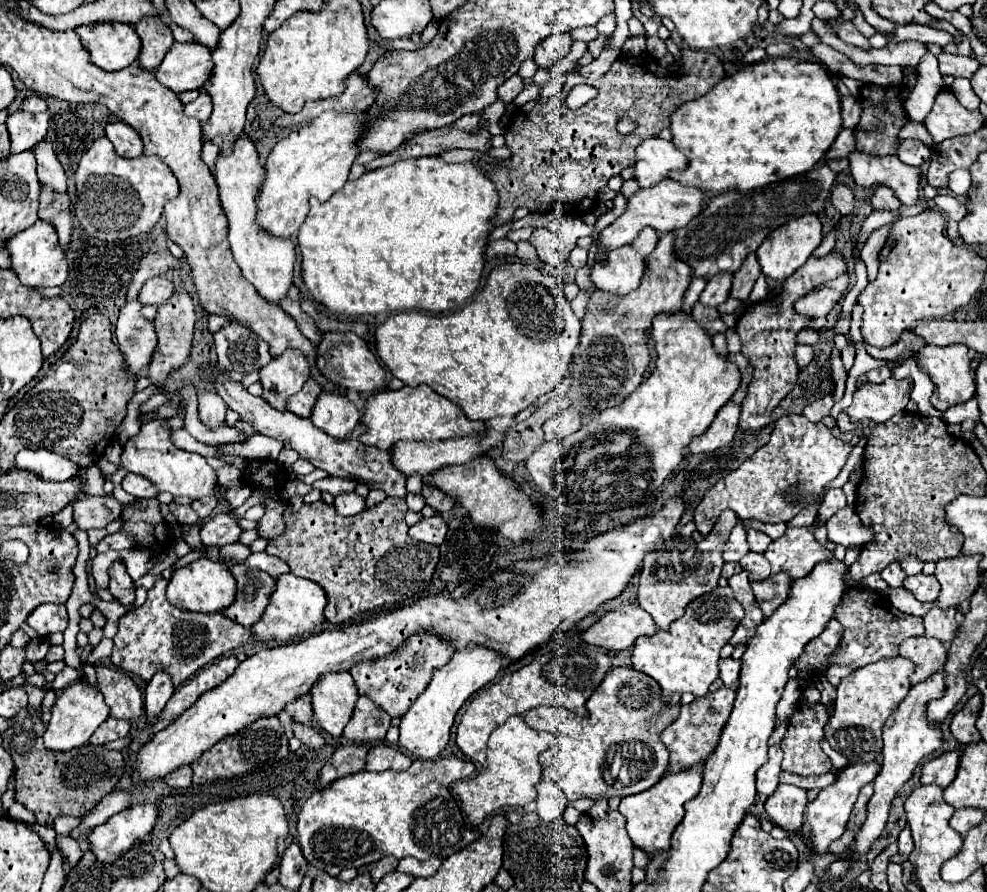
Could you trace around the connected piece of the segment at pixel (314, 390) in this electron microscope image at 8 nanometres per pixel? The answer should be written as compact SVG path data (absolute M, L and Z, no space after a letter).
M307 380L305 386L301 388L301 392L291 398L291 402L287 404L287 408L289 408L293 414L301 416L301 418L309 418L313 406L315 406L315 402L317 402L317 398L319 398L319 392L321 392L321 386L315 384L313 380L311 380L311 382Z

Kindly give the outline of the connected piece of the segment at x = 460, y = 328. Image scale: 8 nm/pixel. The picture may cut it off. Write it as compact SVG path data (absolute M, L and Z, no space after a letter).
M511 262L511 264L499 264L497 268L493 268L493 272L487 278L485 288L461 310L453 312L453 314L421 314L421 312L401 312L401 314L393 314L389 316L375 332L375 340L377 340L377 354L379 358L385 362L385 366L393 372L395 378L403 380L407 386L419 386L419 384L427 384L431 386L435 392L439 392L441 396L449 398L451 402L459 404L459 408L465 412L465 416L469 420L491 420L495 416L515 416L517 412L525 410L527 406L531 406L539 396L551 392L567 374L569 370L569 360L573 358L573 350L579 344L579 332L581 332L581 324L579 318L575 316L575 312L571 310L569 302L563 296L563 286L545 270L541 270L539 266L533 264L523 264L523 262Z

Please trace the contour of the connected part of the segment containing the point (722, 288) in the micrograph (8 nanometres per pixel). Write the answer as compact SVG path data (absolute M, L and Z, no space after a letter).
M717 274L715 278L711 278L705 286L705 290L699 296L699 302L703 306L711 306L715 308L717 304L725 302L729 296L729 288L731 288L731 274Z

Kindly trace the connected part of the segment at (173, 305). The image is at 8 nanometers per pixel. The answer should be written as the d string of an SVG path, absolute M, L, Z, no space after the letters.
M175 292L167 302L159 304L157 318L155 318L155 330L159 336L159 344L155 350L155 356L147 368L147 376L153 386L163 390L161 386L169 378L169 374L177 368L181 368L189 360L191 340L193 340L193 324L195 324L195 310L193 310L193 298L189 292Z

